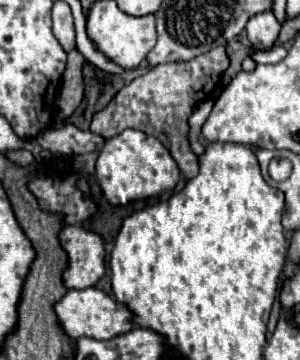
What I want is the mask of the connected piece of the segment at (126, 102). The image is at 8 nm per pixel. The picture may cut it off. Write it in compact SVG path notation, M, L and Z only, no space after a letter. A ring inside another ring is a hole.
M216 47L186 63L156 65L146 75L136 77L130 85L120 89L116 97L100 113L94 113L90 131L96 135L102 135L104 139L114 137L128 127L154 135L170 149L182 175L186 179L192 179L198 173L198 157L190 151L188 139L186 139L188 113L192 113L200 101L212 95L226 67L228 67L228 57L224 53L224 47Z

